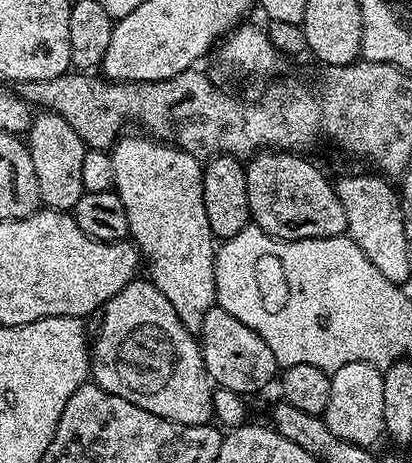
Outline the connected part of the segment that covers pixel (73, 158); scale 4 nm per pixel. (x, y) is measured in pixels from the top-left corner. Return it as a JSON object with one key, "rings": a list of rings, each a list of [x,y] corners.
{"rings":[[[40,111],[32,118],[26,134],[30,159],[34,163],[34,175],[38,175],[40,203],[46,209],[75,210],[78,199],[85,193],[82,187],[82,159],[86,146],[78,139],[78,131],[56,113]]]}

